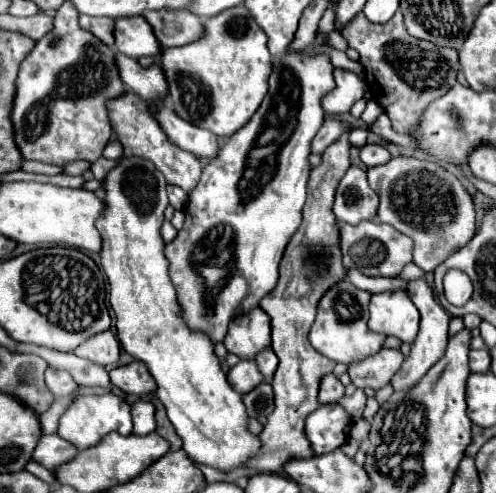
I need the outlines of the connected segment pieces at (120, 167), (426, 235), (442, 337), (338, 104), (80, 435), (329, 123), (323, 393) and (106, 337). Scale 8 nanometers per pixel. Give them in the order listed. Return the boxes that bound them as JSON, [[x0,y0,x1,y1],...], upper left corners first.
[[96,157,260,471],[366,157,476,271],[392,277,450,391],[322,69,366,115],[58,395,132,449],[312,119,352,155],[318,373,344,403],[74,331,118,365]]

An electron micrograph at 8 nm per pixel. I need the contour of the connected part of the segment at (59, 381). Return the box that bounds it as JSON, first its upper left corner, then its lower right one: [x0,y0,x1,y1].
[46,367,78,397]

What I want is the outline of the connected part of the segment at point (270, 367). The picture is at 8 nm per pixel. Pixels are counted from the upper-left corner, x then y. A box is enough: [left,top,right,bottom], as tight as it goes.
[256,349,278,381]

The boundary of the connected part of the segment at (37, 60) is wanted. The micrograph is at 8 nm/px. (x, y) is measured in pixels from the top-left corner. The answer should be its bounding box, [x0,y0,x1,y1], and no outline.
[12,1,124,165]

